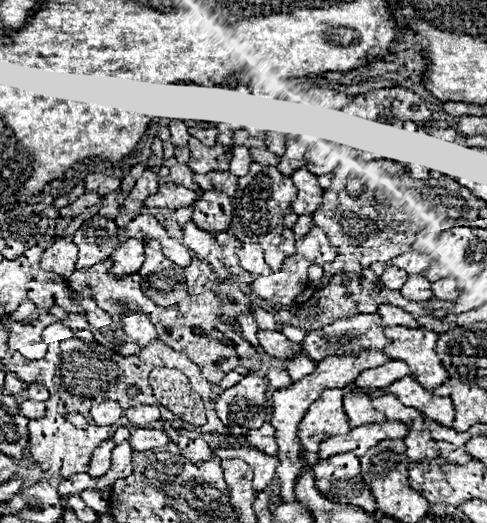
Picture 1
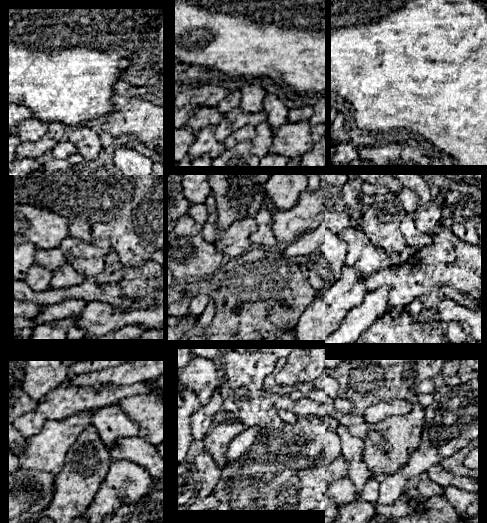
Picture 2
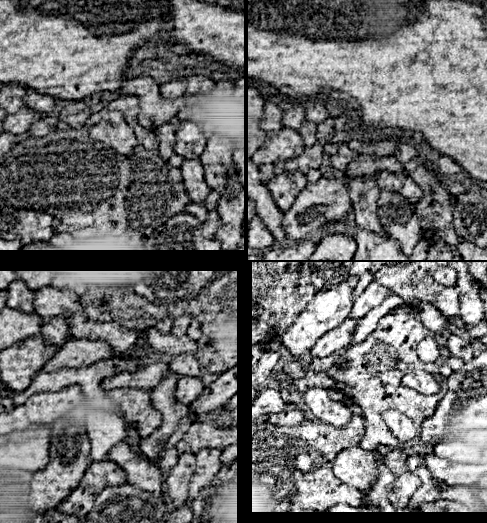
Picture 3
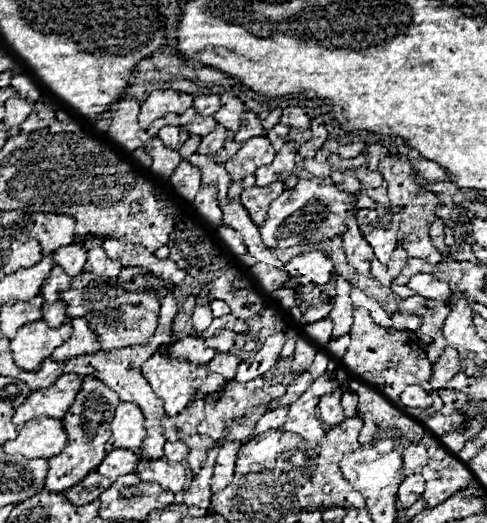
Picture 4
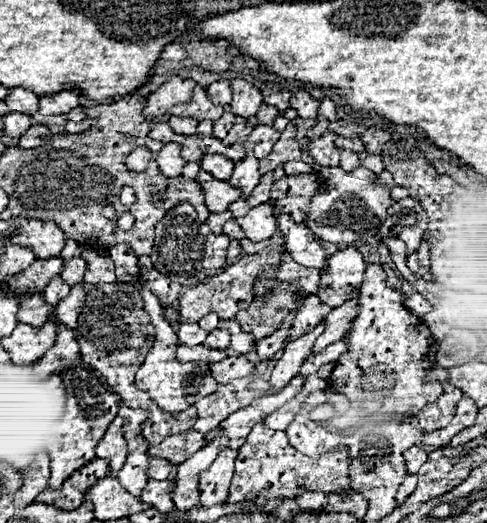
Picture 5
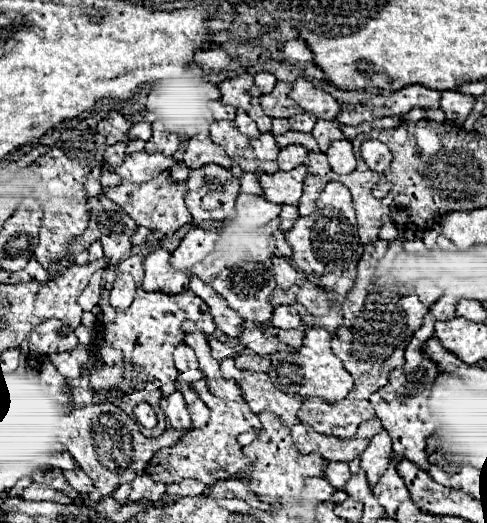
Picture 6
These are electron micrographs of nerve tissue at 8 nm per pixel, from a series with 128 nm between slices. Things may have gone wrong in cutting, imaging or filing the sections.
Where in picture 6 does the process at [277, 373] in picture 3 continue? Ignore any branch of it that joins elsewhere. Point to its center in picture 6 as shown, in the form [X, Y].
[149, 330]

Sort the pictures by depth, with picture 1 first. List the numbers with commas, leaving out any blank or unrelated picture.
1, 2, 3, 4, 5, 6

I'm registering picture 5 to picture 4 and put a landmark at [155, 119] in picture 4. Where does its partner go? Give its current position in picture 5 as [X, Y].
[165, 108]

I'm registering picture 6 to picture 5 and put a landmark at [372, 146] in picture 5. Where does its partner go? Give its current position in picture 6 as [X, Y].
[113, 144]

